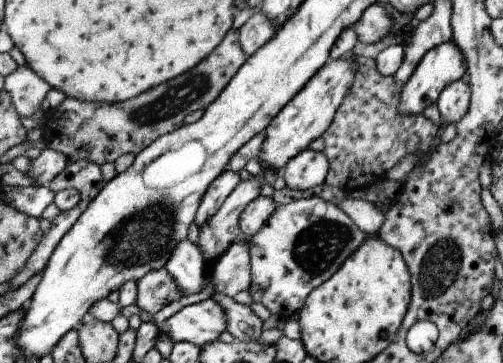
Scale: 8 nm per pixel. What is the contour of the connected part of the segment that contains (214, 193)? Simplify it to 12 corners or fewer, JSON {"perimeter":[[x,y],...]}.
{"perimeter":[[223,169],[207,185],[194,221],[199,228],[223,204],[239,175]]}

